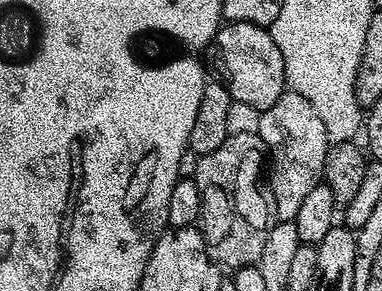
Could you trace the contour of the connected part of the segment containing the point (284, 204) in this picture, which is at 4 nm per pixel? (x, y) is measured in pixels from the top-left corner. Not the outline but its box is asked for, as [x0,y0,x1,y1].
[258,90,329,220]

